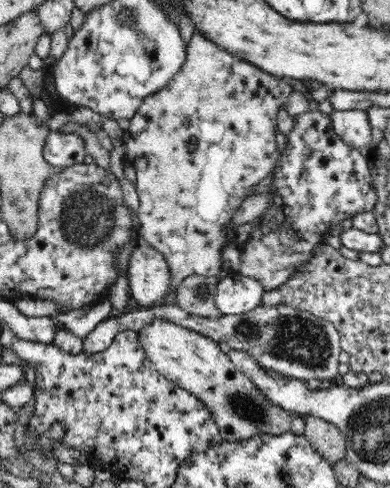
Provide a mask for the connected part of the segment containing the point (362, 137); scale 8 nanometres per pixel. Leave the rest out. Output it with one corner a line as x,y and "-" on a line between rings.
333,110
330,119
334,131
342,137
345,144
362,153
369,151
372,142
372,126
364,110

